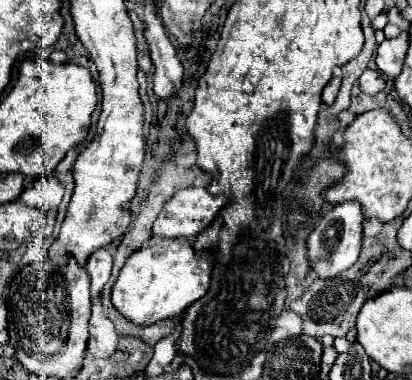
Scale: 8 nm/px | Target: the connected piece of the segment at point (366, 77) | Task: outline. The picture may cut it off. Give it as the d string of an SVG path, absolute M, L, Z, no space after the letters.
M367 68L367 70L361 74L361 78L359 78L359 88L361 88L361 92L371 94L371 96L383 92L385 86L387 86L387 84L385 84L385 78L383 78L383 74L381 74L379 70Z

